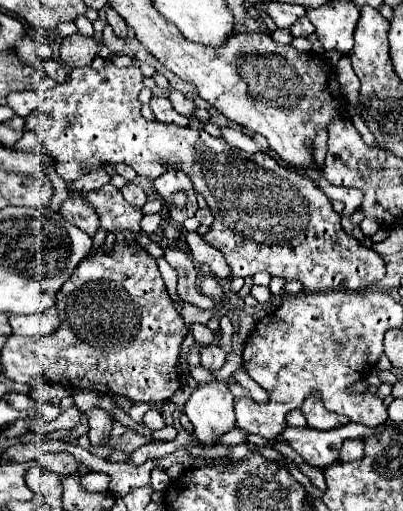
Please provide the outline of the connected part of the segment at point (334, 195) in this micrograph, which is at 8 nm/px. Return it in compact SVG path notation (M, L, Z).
M309 171L309 177L323 189L323 193L331 201L343 201L343 205L345 205L343 215L353 215L353 211L359 209L359 205L361 205L361 191L351 189L351 187L333 187L333 185L327 183L327 179L323 179L323 175L319 175L319 171Z

